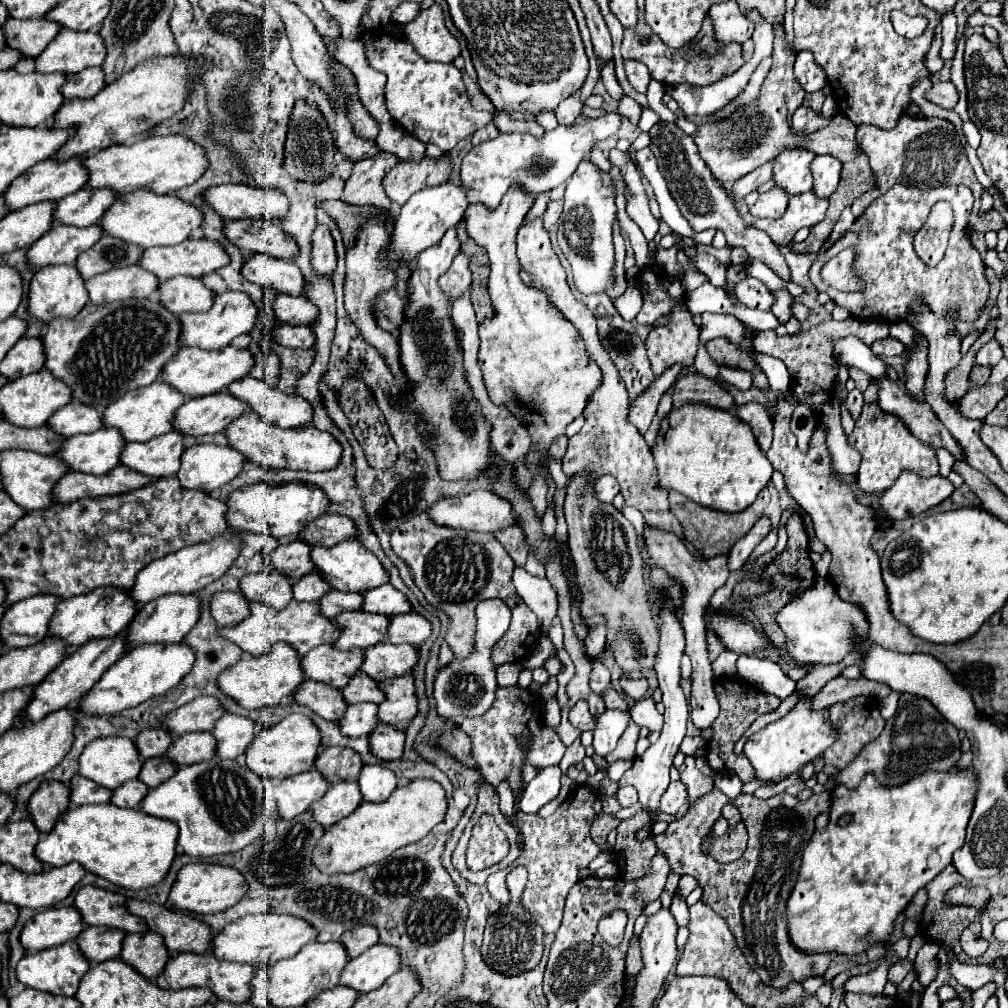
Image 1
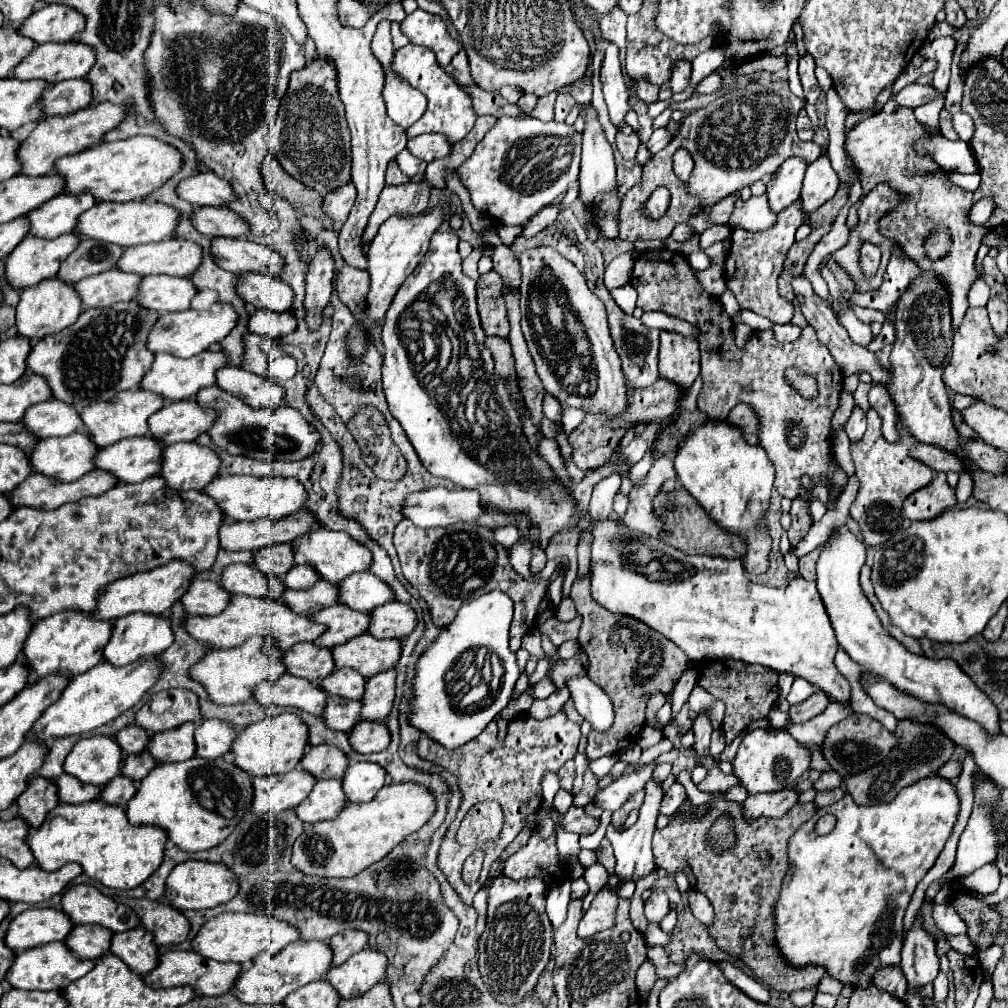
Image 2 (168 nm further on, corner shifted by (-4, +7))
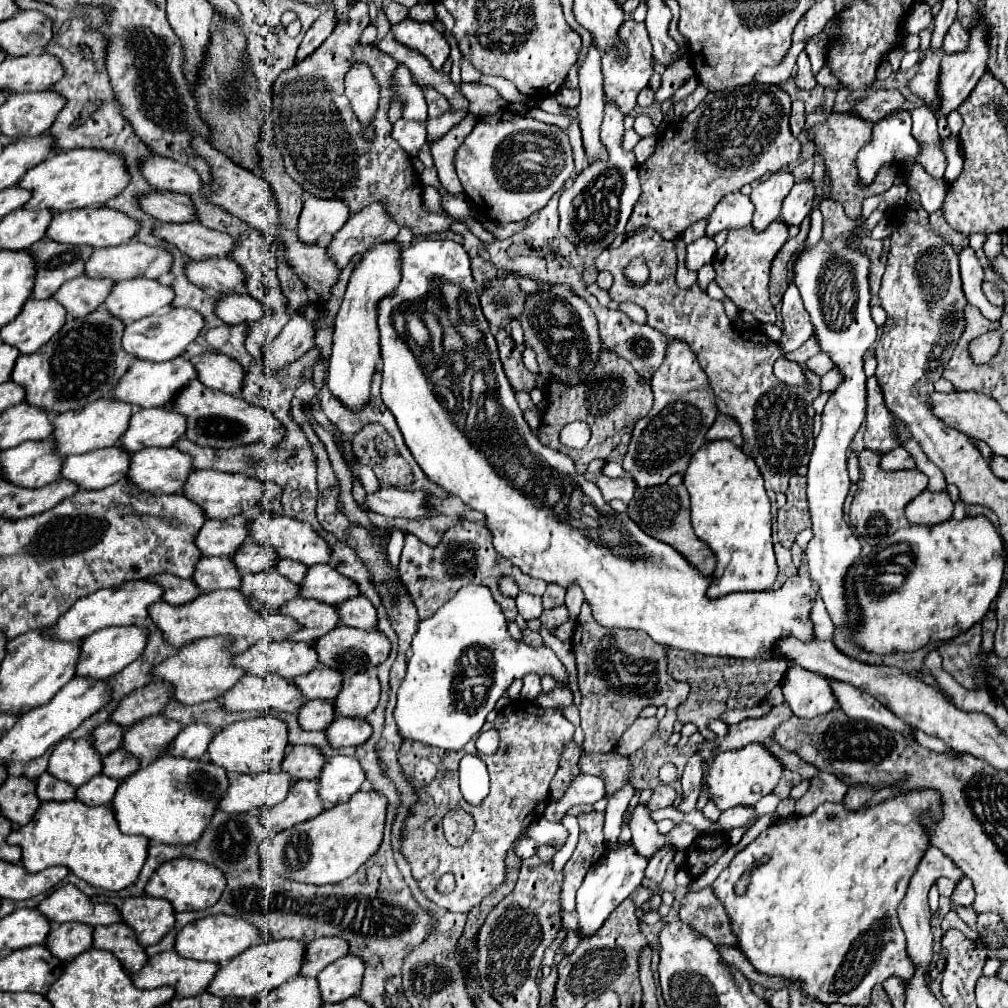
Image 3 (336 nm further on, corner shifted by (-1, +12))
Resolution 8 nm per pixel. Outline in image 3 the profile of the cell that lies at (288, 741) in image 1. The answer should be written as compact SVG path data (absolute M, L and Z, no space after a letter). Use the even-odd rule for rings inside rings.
M265 715L265 717L253 717L235 721L227 727L223 727L215 737L211 739L207 753L213 765L223 767L227 773L261 773L271 771L277 773L281 769L283 751L287 747L287 727L277 717Z

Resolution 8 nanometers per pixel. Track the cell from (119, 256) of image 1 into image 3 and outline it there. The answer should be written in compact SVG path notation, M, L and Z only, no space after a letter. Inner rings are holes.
M41 239L29 247L35 257L35 285L33 299L49 299L65 281L81 277L85 259L93 253L91 247L65 247Z

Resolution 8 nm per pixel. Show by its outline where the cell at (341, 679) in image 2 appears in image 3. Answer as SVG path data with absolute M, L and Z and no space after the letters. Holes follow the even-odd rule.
M315 667L313 671L299 675L293 679L293 685L301 691L305 699L333 699L337 695L337 687L341 687L343 675L337 671L329 671L329 667Z

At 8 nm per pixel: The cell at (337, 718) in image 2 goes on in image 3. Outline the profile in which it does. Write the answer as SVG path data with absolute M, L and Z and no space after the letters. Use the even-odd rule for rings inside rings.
M305 701L299 709L297 721L299 727L305 731L323 731L329 727L329 723L335 719L333 707L329 707L329 701Z

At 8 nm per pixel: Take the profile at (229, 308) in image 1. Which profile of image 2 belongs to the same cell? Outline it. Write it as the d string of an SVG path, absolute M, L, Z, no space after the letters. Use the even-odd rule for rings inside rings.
M216 302L208 310L182 310L182 312L168 312L162 314L156 328L152 328L152 336L148 336L148 348L152 352L170 352L180 358L196 356L198 352L206 350L208 346L224 340L238 324L238 314L232 304Z

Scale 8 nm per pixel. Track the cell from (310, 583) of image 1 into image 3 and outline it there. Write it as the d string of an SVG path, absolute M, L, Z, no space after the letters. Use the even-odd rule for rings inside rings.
M279 559L275 563L275 571L279 575L283 575L285 579L289 579L291 583L301 583L301 579L305 577L305 571L307 567L303 563L297 563L293 559Z

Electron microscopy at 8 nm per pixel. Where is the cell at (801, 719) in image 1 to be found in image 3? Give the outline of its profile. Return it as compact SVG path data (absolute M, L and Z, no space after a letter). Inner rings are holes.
M751 743L741 751L719 753L719 757L715 757L711 767L705 769L703 781L707 785L709 801L713 801L719 811L727 811L739 805L753 807L761 797L769 795L775 789L775 785L781 779L781 773L783 773L781 763L763 745Z

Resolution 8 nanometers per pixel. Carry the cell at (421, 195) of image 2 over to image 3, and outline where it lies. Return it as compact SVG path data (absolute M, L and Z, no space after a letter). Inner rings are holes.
M371 203L367 209L351 215L347 223L333 235L327 255L337 269L345 269L355 255L363 255L373 245L391 241L397 233L397 223L385 215L383 205Z

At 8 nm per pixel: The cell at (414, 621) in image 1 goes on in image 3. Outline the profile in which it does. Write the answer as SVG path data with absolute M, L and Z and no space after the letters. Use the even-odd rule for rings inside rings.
M363 595L349 597L343 603L337 603L333 607L337 609L341 623L347 625L347 627L355 627L355 629L375 629L375 625L377 625L375 607Z

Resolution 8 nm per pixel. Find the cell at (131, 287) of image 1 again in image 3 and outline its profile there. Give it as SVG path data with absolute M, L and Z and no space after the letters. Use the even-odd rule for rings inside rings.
M83 275L61 285L53 299L57 299L65 307L67 315L85 317L105 301L109 287L113 287L113 283L105 283L105 279L85 279Z

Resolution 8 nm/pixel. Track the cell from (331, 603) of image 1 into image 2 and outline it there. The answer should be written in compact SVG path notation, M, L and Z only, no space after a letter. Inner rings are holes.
M318 580L314 584L314 588L308 590L290 590L286 588L282 600L294 610L300 612L304 616L312 616L316 612L320 612L322 608L328 608L332 604L338 604L338 586L336 584L328 584L326 580Z

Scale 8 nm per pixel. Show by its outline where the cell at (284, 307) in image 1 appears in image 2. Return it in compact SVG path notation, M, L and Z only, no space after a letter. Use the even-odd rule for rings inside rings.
M268 274L240 276L238 284L240 296L254 308L266 308L274 312L290 312L294 304L294 292L278 278Z

